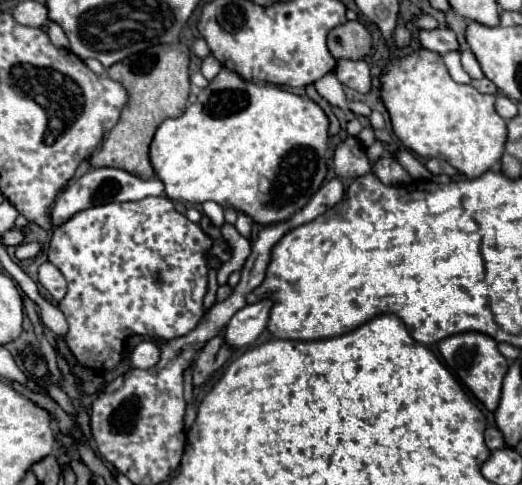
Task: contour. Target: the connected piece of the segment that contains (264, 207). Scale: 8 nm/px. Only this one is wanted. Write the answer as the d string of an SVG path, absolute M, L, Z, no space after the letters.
M223 68L219 76L201 90L197 102L191 104L183 116L167 118L157 128L149 156L155 176L163 180L169 198L187 200L191 204L213 200L221 206L243 210L259 224L271 224L291 218L321 188L327 176L327 146L329 118L319 104L279 86L245 82L239 74Z

